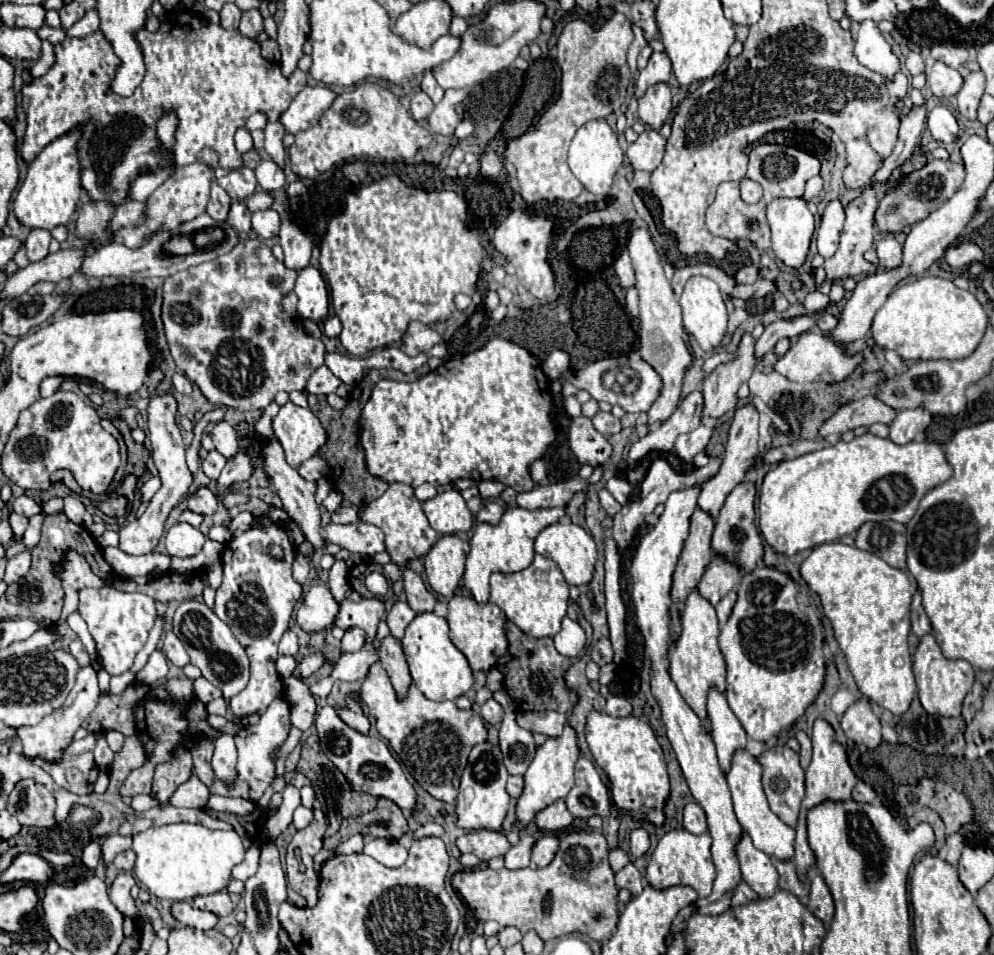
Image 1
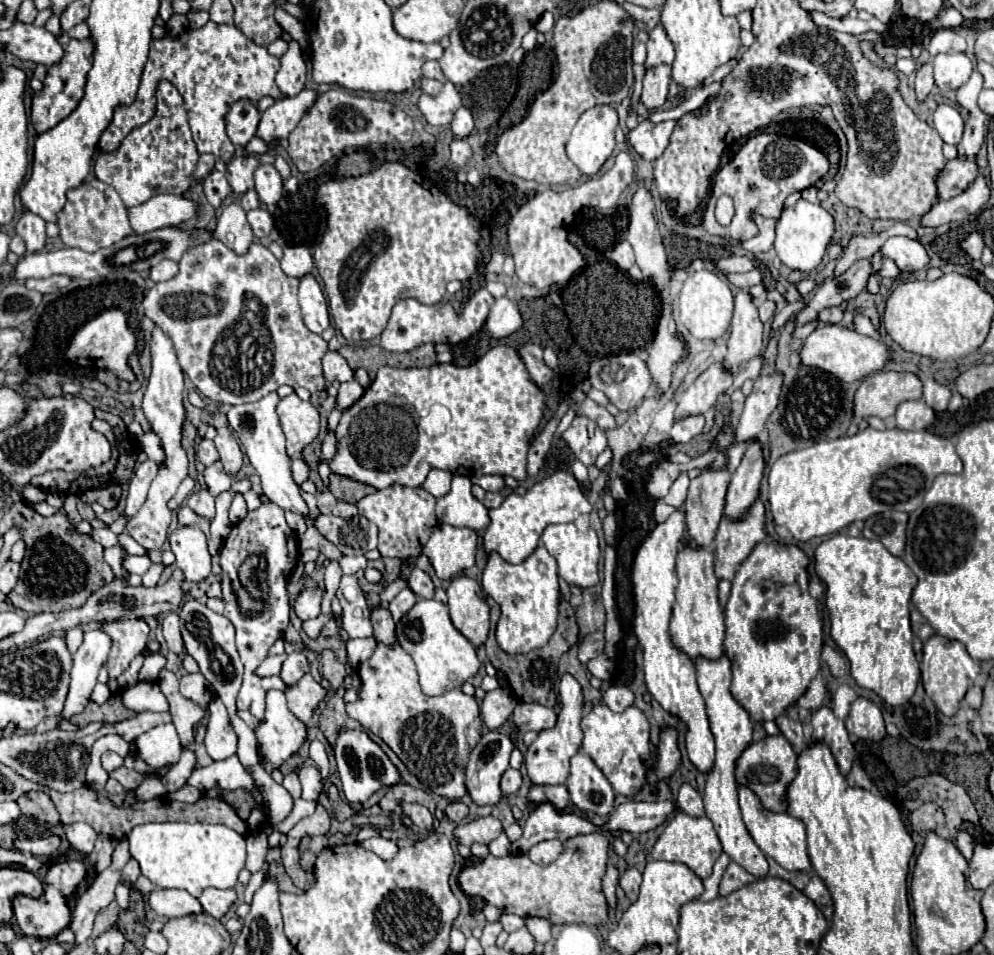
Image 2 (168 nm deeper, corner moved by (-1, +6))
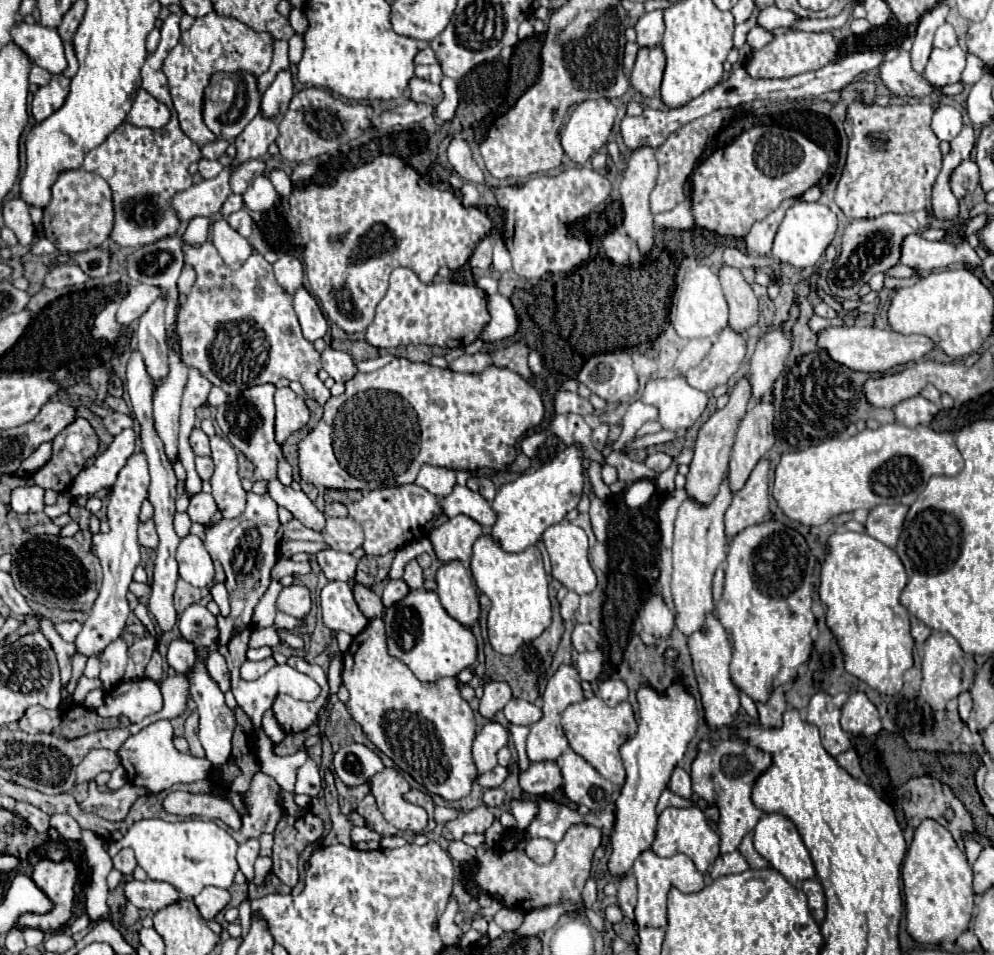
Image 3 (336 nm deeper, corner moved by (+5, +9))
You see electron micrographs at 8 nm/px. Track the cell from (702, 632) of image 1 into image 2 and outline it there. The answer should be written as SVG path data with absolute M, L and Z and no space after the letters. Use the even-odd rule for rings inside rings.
M684 547L676 559L678 571L678 589L676 603L672 607L670 619L670 637L678 651L688 655L692 661L698 657L716 661L724 655L724 611L718 603L718 581L714 577L714 553L708 549L690 549Z

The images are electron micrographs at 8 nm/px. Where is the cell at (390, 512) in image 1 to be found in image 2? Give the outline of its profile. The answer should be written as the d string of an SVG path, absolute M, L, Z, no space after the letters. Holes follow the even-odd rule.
M390 485L382 491L376 491L374 495L368 495L356 503L360 515L364 515L368 521L376 523L380 529L378 535L378 551L382 557L398 557L402 561L410 557L418 557L422 553L422 547L438 527L436 515L434 515L434 503L436 499L426 493L424 489L416 487L404 487L404 485Z

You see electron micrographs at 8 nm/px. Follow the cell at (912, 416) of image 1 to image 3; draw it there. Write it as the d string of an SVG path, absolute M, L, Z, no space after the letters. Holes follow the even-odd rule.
M914 396L900 402L896 408L896 420L908 428L916 428L918 424L930 424L932 418L938 414L938 406L924 396Z

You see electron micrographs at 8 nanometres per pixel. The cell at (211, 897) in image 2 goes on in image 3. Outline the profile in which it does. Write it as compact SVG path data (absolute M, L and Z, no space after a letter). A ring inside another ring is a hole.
M206 886L196 898L194 904L198 908L198 912L202 914L204 920L214 920L214 916L224 910L230 902L230 892L216 888L216 886Z

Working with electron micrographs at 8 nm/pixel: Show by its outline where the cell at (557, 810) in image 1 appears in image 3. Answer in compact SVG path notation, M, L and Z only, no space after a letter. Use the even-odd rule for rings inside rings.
M534 762L520 774L520 788L532 796L552 794L562 784L562 774L556 762Z

